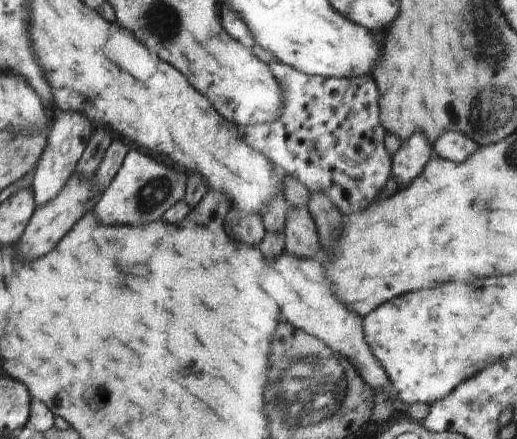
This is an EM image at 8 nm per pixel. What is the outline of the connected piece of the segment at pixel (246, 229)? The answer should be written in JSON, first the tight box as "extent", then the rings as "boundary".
{"extent":[224,212,266,246],"boundary":[[[251,212],[249,217],[231,213],[226,217],[224,226],[231,239],[244,241],[252,246],[257,246],[266,234],[261,213]]]}

